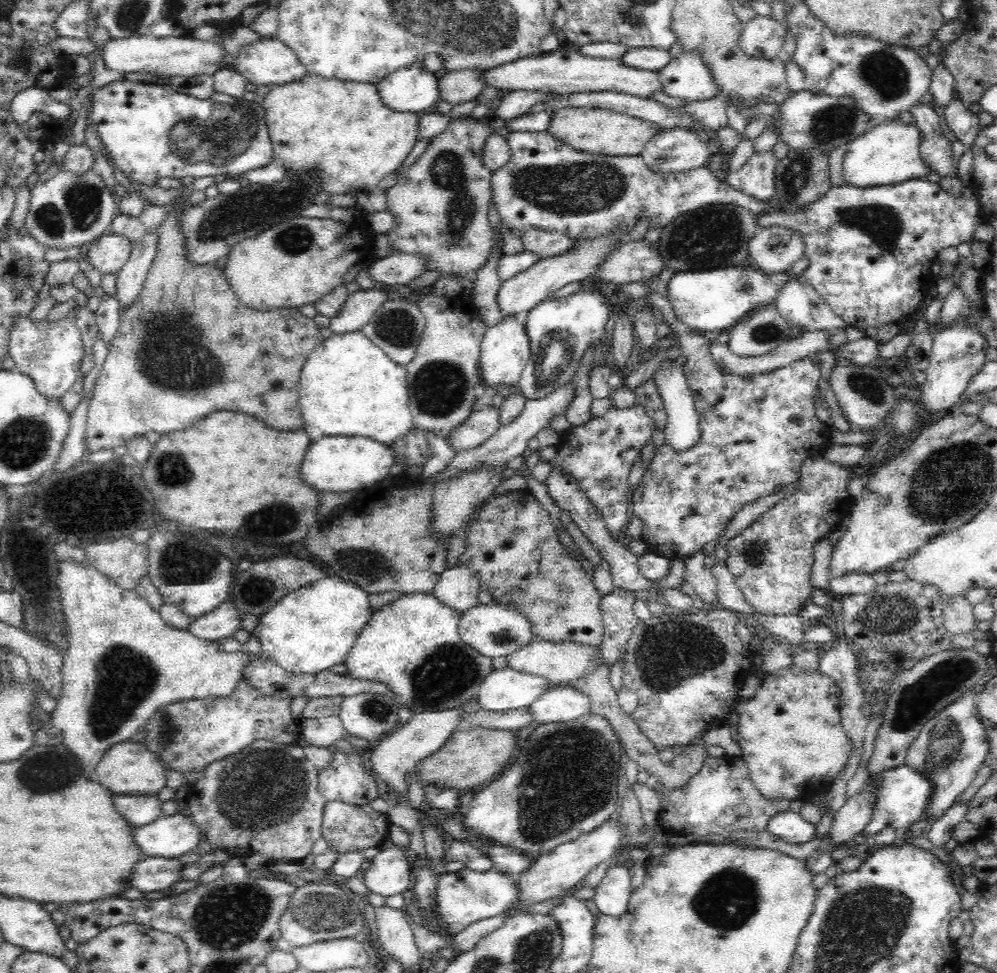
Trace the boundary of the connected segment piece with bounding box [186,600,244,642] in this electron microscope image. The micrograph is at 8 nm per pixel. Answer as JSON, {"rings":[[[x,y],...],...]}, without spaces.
{"rings":[[[229,601],[220,603],[212,612],[207,612],[196,617],[187,626],[187,632],[194,637],[203,638],[204,641],[219,641],[234,636],[236,630],[240,630],[240,614],[243,614],[237,606]]]}

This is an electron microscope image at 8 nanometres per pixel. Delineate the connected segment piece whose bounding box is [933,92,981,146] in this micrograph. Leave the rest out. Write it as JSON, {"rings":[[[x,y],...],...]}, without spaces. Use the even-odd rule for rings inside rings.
{"rings":[[[952,92],[952,100],[948,102],[948,106],[944,106],[944,108],[937,104],[933,106],[936,110],[942,110],[947,125],[954,132],[957,140],[966,146],[971,146],[976,140],[981,126],[978,121],[979,115],[970,111],[967,105],[955,96],[955,92]]]}

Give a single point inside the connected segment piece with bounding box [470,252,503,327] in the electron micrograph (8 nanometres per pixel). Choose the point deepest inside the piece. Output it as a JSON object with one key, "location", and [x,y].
{"location":[486,283]}

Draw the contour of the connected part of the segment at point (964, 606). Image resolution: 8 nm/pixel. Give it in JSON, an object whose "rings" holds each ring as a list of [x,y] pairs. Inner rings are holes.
{"rings":[[[952,596],[943,605],[943,625],[950,637],[976,630],[977,620],[966,597]]]}

